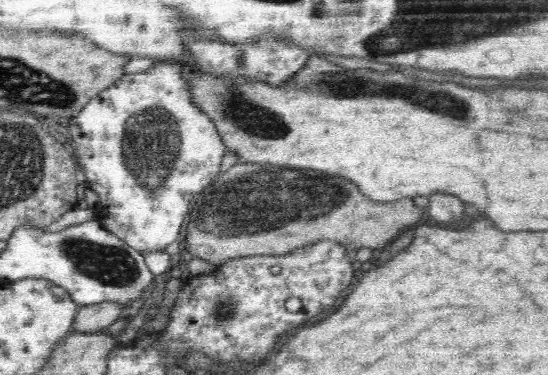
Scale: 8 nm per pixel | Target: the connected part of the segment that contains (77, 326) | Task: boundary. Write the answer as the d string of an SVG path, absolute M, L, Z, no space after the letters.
M115 303L80 306L76 318L73 320L71 332L79 332L80 334L100 332L106 325L126 317L119 311L120 309L119 306L115 306Z

